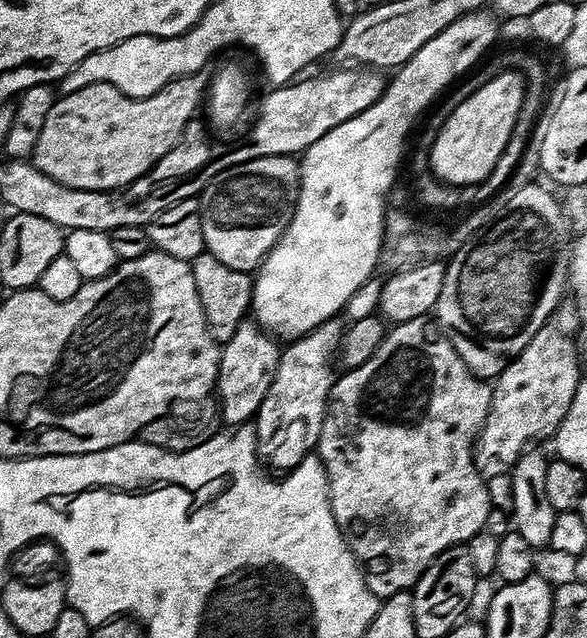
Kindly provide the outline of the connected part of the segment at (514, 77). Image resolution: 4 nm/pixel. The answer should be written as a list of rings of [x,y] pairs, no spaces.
[[[517,71],[497,73],[472,95],[461,103],[448,117],[444,127],[436,135],[430,148],[430,171],[439,182],[450,187],[469,187],[479,185],[496,167],[496,159],[508,147],[512,127],[520,115],[524,103],[526,82]]]

